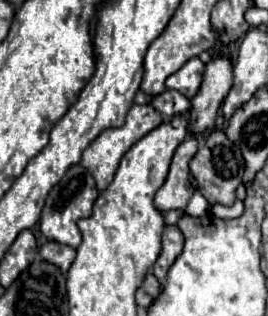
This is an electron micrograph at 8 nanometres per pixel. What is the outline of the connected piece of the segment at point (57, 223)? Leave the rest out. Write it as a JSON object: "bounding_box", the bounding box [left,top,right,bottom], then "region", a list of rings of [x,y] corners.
{"bounding_box":[41,164,99,248],"region":[[[79,164],[71,166],[67,170],[67,174],[61,178],[61,182],[51,190],[51,194],[45,202],[45,208],[43,208],[43,214],[41,214],[43,236],[49,238],[49,240],[77,248],[81,244],[81,232],[77,228],[77,220],[91,214],[91,208],[93,208],[93,202],[95,202],[97,196],[99,196],[99,190],[95,188],[93,176]]]}

